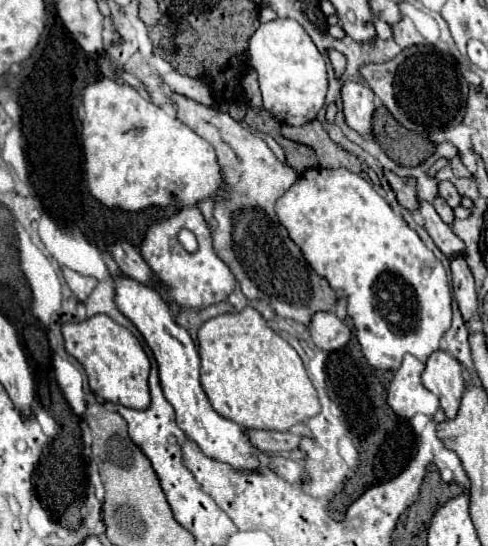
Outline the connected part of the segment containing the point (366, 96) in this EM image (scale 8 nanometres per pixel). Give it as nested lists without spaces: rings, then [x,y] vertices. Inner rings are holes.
[[[347,80],[341,86],[341,98],[343,98],[343,114],[349,128],[357,130],[363,138],[375,138],[373,136],[373,112],[375,112],[375,94],[357,80]]]

